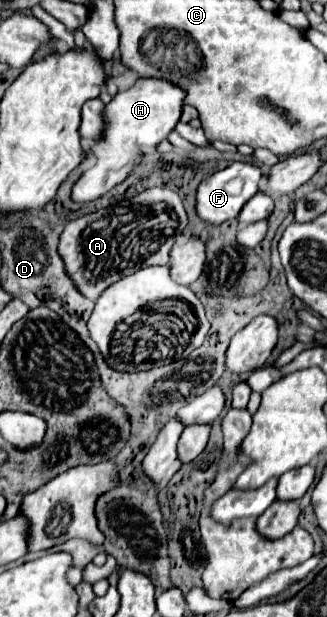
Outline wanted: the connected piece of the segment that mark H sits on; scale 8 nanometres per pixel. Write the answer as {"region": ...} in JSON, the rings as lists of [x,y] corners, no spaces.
{"region":[[[138,78],[132,88],[118,92],[104,110],[108,118],[104,138],[92,148],[96,164],[90,170],[86,170],[74,184],[72,200],[92,202],[110,188],[114,188],[118,182],[122,182],[140,162],[138,148],[156,146],[162,142],[162,138],[166,138],[174,130],[182,114],[182,102],[184,102],[184,90],[162,78]]]}

